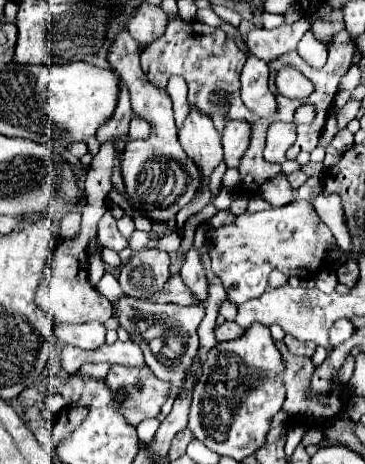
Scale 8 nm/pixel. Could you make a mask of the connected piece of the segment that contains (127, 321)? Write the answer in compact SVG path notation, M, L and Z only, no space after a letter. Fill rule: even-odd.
M124 295L116 311L118 311L120 325L130 333L130 339L140 345L146 365L160 381L166 381L170 385L170 399L174 399L180 393L186 373L198 353L196 329L204 317L200 315L200 307L194 307L194 305L176 307L172 303L156 305L156 303L144 303L140 299Z

